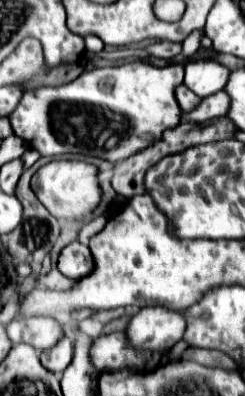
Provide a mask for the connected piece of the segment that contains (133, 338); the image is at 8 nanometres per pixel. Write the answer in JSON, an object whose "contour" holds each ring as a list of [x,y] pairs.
{"contour":[[[144,307],[126,325],[128,345],[134,349],[168,351],[184,333],[184,317],[178,311]]]}

